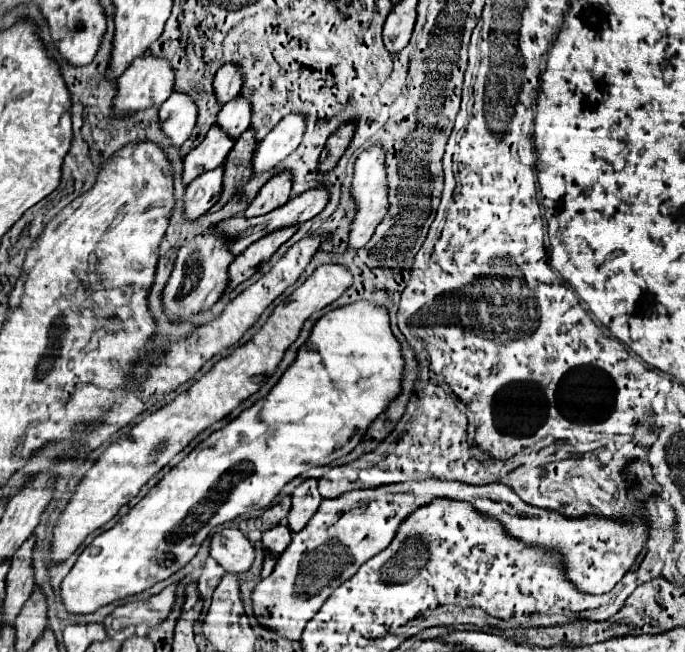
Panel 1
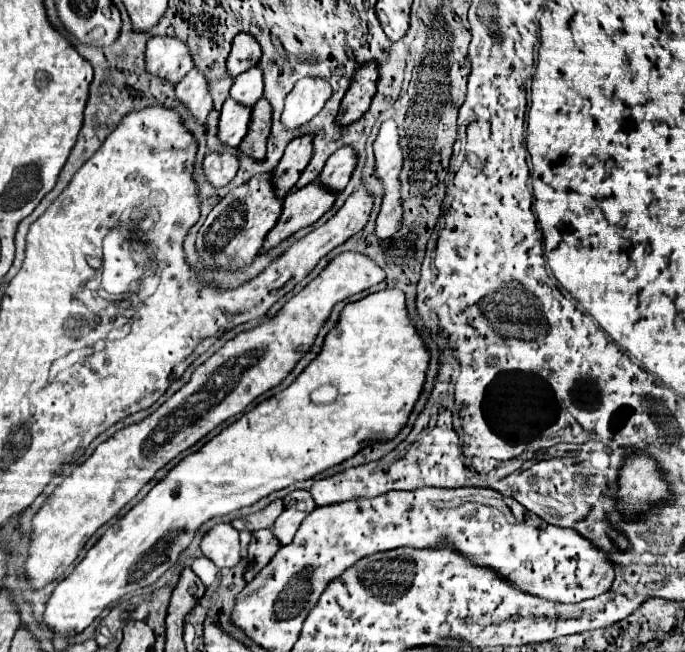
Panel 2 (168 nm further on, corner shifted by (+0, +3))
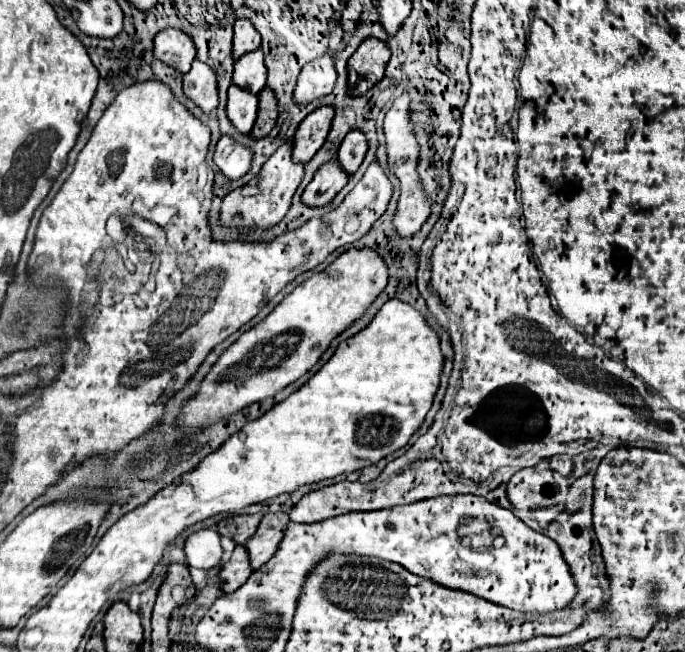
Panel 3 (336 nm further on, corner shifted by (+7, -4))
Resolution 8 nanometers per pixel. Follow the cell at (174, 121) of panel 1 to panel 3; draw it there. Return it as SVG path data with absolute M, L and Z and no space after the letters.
M194 61L192 69L184 75L184 93L204 111L212 113L218 105L218 85L212 67L202 61Z

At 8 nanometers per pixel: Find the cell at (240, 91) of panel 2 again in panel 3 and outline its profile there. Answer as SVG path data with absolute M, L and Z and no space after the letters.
M254 49L254 53L244 53L244 57L238 57L234 83L242 89L252 89L252 93L262 91L262 87L266 85L266 65L262 49Z

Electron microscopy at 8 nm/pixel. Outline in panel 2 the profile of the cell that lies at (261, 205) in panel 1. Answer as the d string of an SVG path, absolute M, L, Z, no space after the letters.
M303 136L303 138L291 140L281 162L273 170L275 194L287 196L291 192L291 188L297 184L301 172L309 164L309 160L311 160L311 138Z

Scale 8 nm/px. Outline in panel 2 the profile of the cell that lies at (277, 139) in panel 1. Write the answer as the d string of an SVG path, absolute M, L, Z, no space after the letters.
M303 78L285 98L285 110L281 114L281 124L287 130L295 130L311 120L327 98L331 96L331 86L319 78Z

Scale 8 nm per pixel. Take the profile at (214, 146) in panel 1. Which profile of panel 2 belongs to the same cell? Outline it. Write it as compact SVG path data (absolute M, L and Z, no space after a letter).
M227 98L219 116L219 126L217 126L219 142L229 148L237 148L243 136L247 134L249 116L251 116L251 108L245 108L235 100Z

